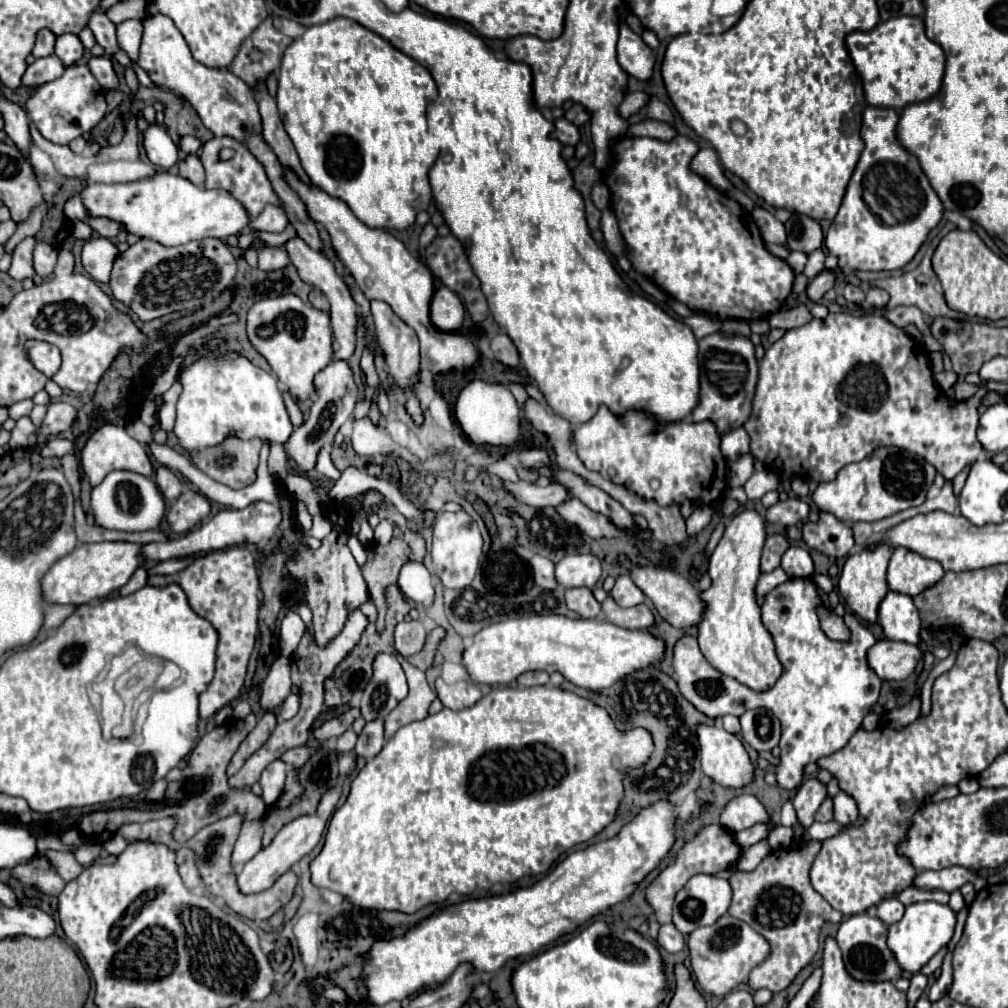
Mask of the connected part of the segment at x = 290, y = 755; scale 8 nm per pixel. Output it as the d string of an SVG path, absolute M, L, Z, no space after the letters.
M297 747L297 749L289 749L281 755L281 759L291 765L291 767L303 767L311 757L311 749L309 747Z

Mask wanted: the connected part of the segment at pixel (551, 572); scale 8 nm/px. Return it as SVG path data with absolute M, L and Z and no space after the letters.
M533 555L529 559L531 563L531 569L533 569L533 579L537 581L539 587L547 589L547 591L553 591L553 589L559 589L559 581L555 579L555 565L541 557L541 555Z

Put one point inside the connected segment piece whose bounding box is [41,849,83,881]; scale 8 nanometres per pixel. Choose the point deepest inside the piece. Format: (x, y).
(64, 863)

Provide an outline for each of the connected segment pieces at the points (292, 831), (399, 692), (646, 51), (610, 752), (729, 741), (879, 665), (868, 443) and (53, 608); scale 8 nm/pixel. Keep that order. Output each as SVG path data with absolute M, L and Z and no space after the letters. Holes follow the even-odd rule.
M343 775L339 777L339 783L329 791L325 793L325 797L321 799L321 805L317 809L315 815L307 815L307 817L299 817L297 821L291 821L289 825L285 825L277 837L273 839L273 843L265 849L261 849L251 861L247 861L243 865L243 869L237 873L237 885L239 885L239 891L243 895L253 895L253 893L261 893L265 889L269 889L285 871L291 869L293 863L297 863L303 855L307 855L321 839L323 835L323 829L327 825L327 819L331 817L333 809L335 809L335 803L339 801L339 795L341 795L341 781L343 781Z
M377 655L373 661L373 677L363 689L361 715L365 721L385 719L409 693L405 671L397 657Z
M627 25L619 29L617 59L619 65L627 71L627 75L645 83L653 77L655 55L651 59L651 47L641 39L641 35L633 33Z
M539 685L531 689L521 687L495 687L489 695L485 695L477 705L461 711L443 709L437 715L429 715L423 721L413 721L401 727L381 749L381 753L371 759L351 781L351 793L343 807L339 807L329 823L329 831L325 837L325 845L321 853L311 861L311 879L317 887L331 889L343 893L351 903L363 909L387 909L401 913L415 913L423 905L441 903L449 895L471 895L479 889L491 889L495 883L507 885L515 883L523 875L543 875L551 869L551 865L561 857L563 851L593 839L601 833L609 823L613 823L619 803L623 799L623 779L633 769L643 767L655 749L653 735L635 727L629 731L621 731L615 727L609 713L595 705L589 699L583 699L571 691L553 685ZM615 759L621 767L615 767Z
M701 725L697 733L701 745L701 767L707 777L733 789L755 781L755 765L735 735L719 725Z
M877 641L869 649L869 667L887 681L903 681L913 675L915 667L923 659L923 653L917 645L899 643L899 641Z
M829 313L825 319L813 319L813 321L809 321L803 327L789 329L779 341L775 341L765 351L765 357L759 363L759 381L757 381L757 391L755 391L755 397L753 397L751 417L747 419L747 423L743 427L747 429L747 433L751 437L751 455L755 459L759 459L761 463L765 463L767 469L779 473L781 477L785 475L789 481L793 477L805 477L805 479L811 479L815 483L833 481L837 477L837 473L845 465L863 461L877 447L899 447L899 449L905 449L909 453L915 453L915 455L923 457L925 461L929 461L937 469L937 473L941 473L945 477L945 481L953 481L955 475L959 475L967 465L971 465L973 461L977 461L979 455L983 455L983 451L985 451L983 445L977 439L977 427L979 427L979 417L981 417L979 415L979 407L981 407L983 397L987 393L989 393L989 389L987 387L981 387L967 401L949 399L947 393L933 383L929 359L927 359L927 353L923 351L923 347L919 343L915 343L913 339L909 339L899 327L895 327L893 323L889 323L881 315L853 317L853 315L847 315L847 313Z
M54 604L46 606L43 627L45 629L58 627L74 610L75 606L72 605Z

